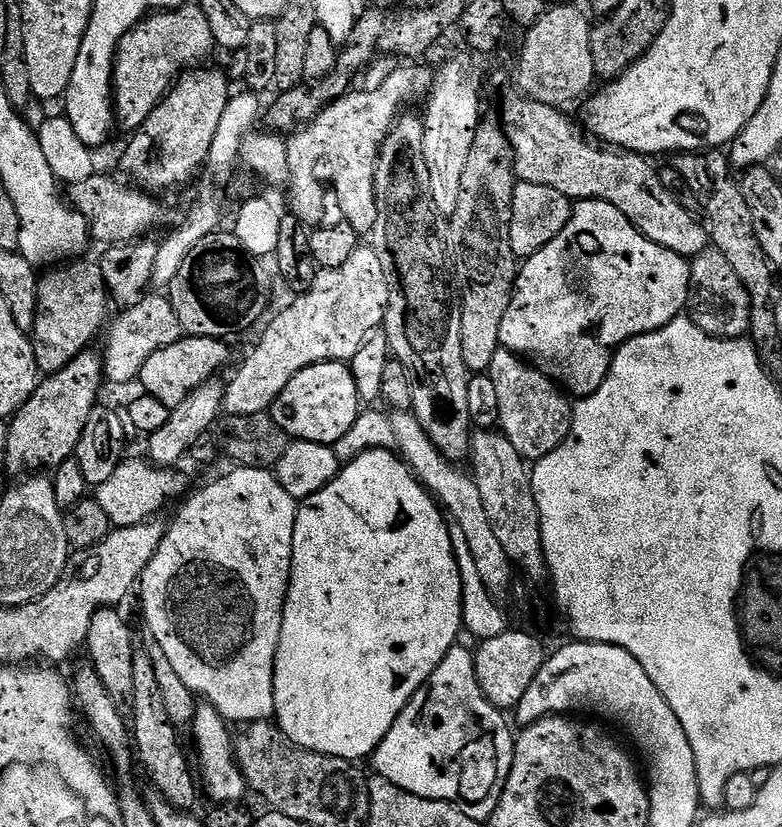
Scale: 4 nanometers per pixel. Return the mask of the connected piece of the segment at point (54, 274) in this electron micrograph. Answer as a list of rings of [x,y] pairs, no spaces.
[[[68,262],[53,267],[39,277],[36,322],[30,339],[36,355],[36,366],[41,373],[51,374],[62,370],[62,366],[85,351],[108,316],[110,293],[104,285],[99,263],[80,263],[84,262]]]

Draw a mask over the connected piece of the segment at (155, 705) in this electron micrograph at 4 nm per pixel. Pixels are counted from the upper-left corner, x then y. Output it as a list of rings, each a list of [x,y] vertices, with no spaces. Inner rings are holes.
[[[138,650],[134,654],[134,694],[130,701],[131,708],[130,727],[134,752],[139,763],[140,760],[144,763],[145,770],[156,783],[155,791],[178,809],[195,809],[198,780],[194,775],[193,765],[192,768],[188,765],[188,756],[180,745],[181,733],[170,722],[170,714],[166,714],[162,689],[158,686],[157,675],[154,674],[154,662],[146,650]]]

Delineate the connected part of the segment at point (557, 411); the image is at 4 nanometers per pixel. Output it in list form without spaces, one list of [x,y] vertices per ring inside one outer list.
[[[503,346],[494,354],[494,362],[490,362],[486,374],[494,382],[494,390],[498,393],[498,428],[510,446],[518,450],[525,462],[535,462],[546,458],[546,454],[554,454],[554,450],[566,442],[572,429],[574,404],[564,389],[545,372],[533,368],[527,360]]]

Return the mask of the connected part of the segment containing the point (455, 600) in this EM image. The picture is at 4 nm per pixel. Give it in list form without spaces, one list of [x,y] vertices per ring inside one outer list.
[[[386,448],[370,449],[347,461],[325,488],[306,498],[297,507],[292,547],[292,582],[286,594],[282,638],[278,642],[278,654],[274,662],[274,720],[280,731],[298,746],[353,762],[363,761],[363,756],[364,759],[371,757],[382,738],[386,738],[390,726],[394,726],[394,722],[410,702],[410,698],[414,698],[414,694],[428,681],[430,674],[438,670],[442,658],[446,658],[449,650],[457,647],[459,640],[456,639],[460,632],[462,636],[464,623],[464,583],[460,573],[460,560],[452,545],[451,531],[453,529],[436,497],[416,479],[412,469],[395,451]]]

